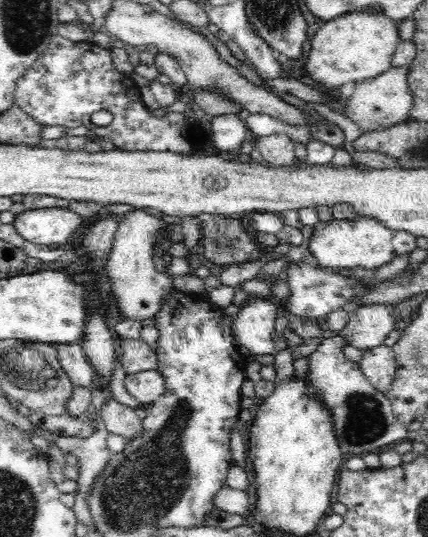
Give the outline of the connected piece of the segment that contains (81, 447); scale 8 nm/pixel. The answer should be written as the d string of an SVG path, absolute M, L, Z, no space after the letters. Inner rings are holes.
M100 420L100 427L88 438L78 438L77 436L62 436L57 432L41 429L41 434L48 443L54 442L62 451L72 453L78 457L78 478L77 490L79 495L88 498L94 482L107 466L111 458L111 451L106 446L106 438L109 432L104 427L104 421Z

